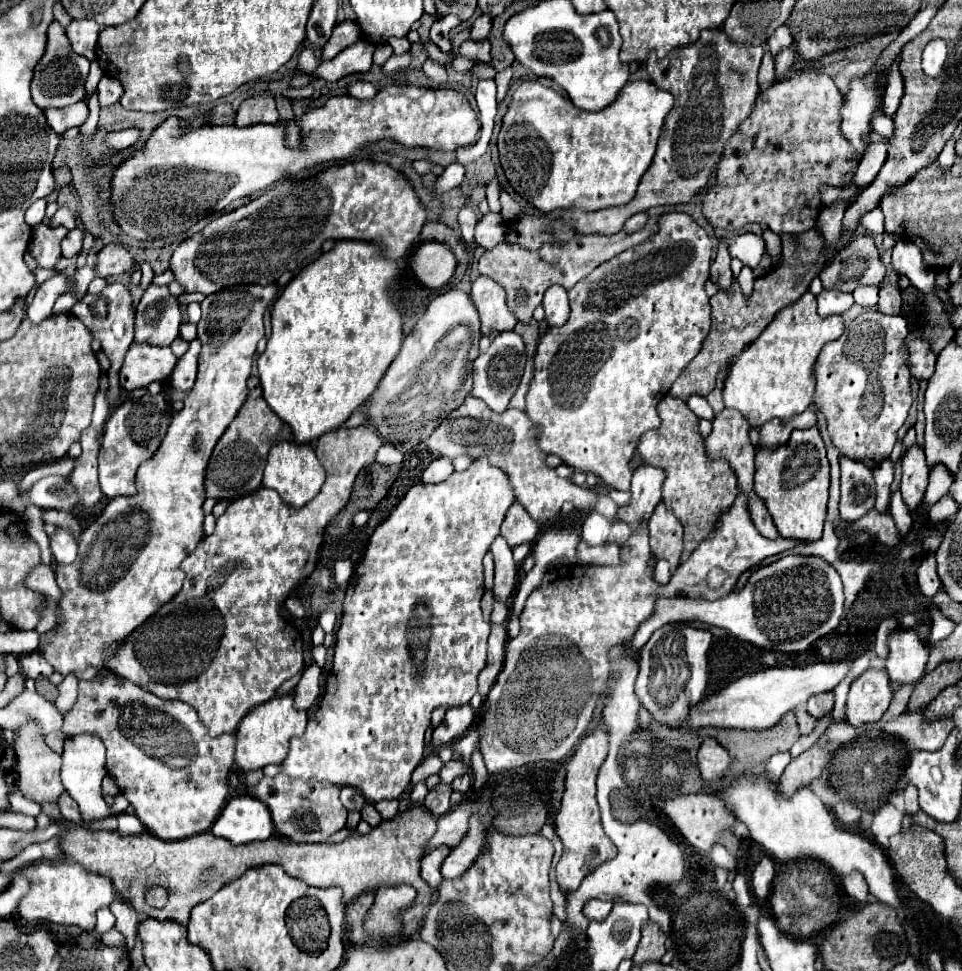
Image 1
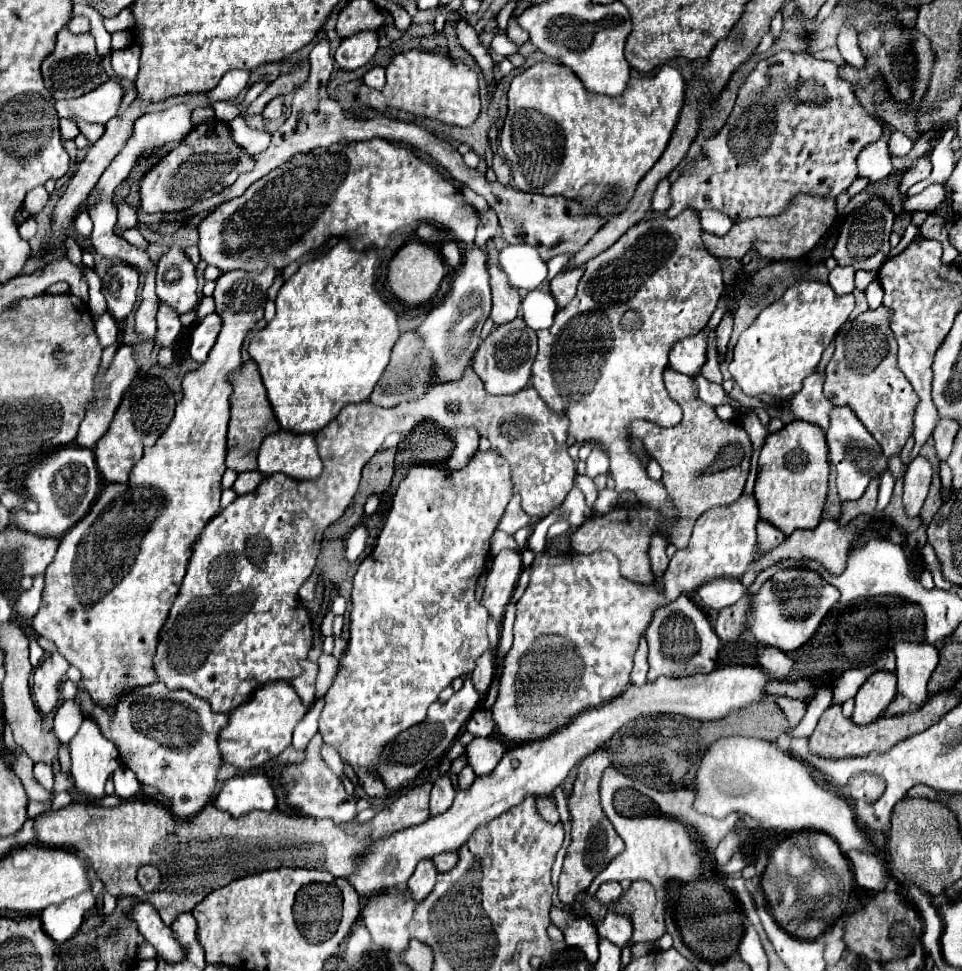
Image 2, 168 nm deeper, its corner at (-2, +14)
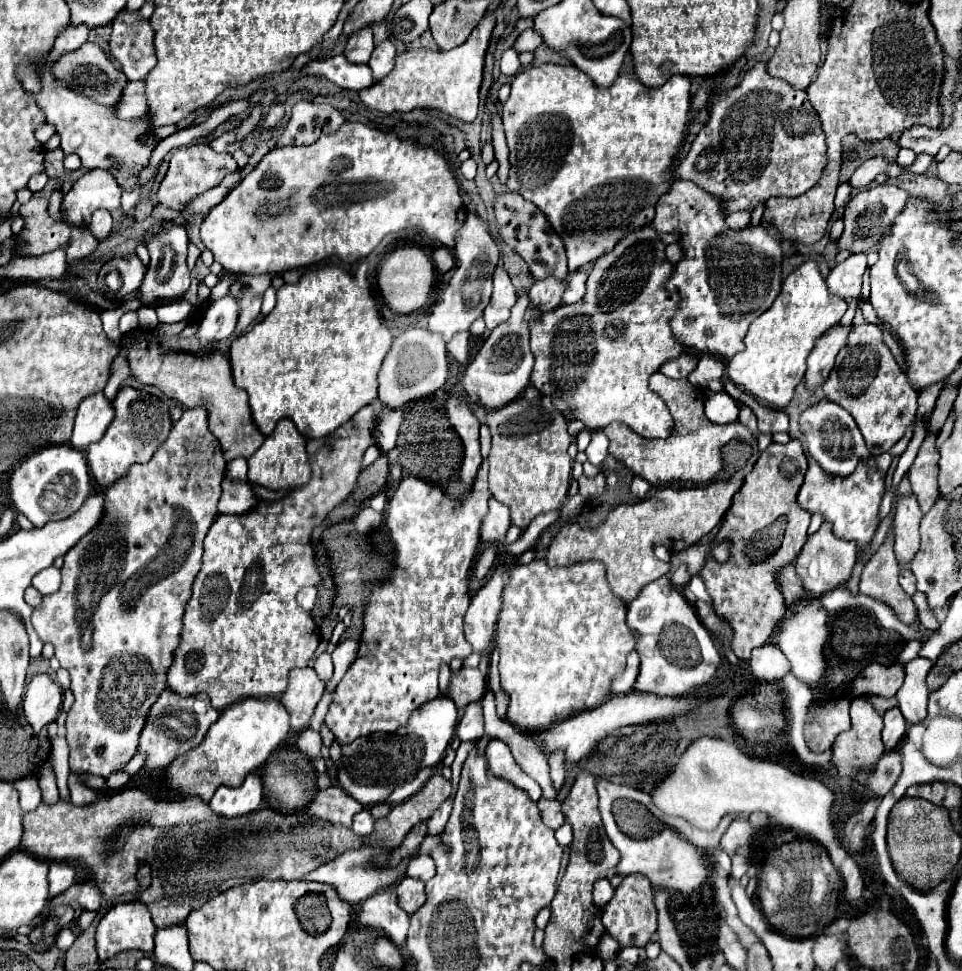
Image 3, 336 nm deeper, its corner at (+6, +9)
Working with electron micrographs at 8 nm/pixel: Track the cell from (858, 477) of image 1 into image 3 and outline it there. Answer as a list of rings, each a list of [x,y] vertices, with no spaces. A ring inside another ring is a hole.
[[[821,399],[819,403],[805,409],[799,417],[799,429],[803,433],[803,441],[805,441],[807,451],[817,459],[817,463],[827,473],[849,475],[859,465],[859,461],[869,455],[855,419],[843,407],[835,405],[829,399]]]

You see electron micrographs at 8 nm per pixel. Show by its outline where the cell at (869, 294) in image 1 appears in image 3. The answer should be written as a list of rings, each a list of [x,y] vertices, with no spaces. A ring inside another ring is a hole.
[[[877,325],[877,326],[879,327],[879,329],[881,329],[884,343],[889,347],[898,365],[901,367],[903,371],[905,371],[905,366],[903,363],[903,353],[902,353],[902,350],[899,349],[898,343],[887,331],[885,331],[882,328],[882,326],[880,325]]]

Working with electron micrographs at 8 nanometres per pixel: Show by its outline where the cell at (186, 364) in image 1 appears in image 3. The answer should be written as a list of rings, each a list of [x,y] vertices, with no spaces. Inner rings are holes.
[[[225,295],[211,303],[211,307],[205,311],[205,317],[199,325],[197,337],[201,343],[211,343],[229,337],[235,331],[237,319],[239,319],[239,305],[233,295]]]

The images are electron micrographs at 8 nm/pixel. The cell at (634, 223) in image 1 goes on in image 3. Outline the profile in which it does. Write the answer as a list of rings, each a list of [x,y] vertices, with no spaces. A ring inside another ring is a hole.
[[[675,181],[671,191],[665,193],[657,203],[657,213],[653,219],[653,227],[663,233],[677,233],[683,247],[689,247],[689,255],[683,255],[681,261],[673,267],[671,277],[667,279],[667,291],[679,293],[679,311],[669,319],[673,337],[679,345],[703,353],[717,355],[721,359],[731,359],[739,351],[745,349],[743,339],[747,335],[749,325],[765,313],[773,299],[777,299],[783,283],[783,245],[781,233],[763,217],[759,223],[749,223],[743,229],[733,229],[727,225],[727,215],[721,211],[723,201],[719,195],[711,195],[703,191],[693,181]]]

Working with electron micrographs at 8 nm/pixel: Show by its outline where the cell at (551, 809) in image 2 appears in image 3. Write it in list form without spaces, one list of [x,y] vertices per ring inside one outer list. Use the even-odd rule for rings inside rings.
[[[541,799],[539,803],[539,811],[541,811],[541,819],[549,829],[559,829],[565,823],[565,817],[561,813],[561,803],[555,799]]]

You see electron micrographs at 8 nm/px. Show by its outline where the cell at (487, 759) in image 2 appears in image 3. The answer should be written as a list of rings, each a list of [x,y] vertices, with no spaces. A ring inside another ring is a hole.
[[[493,739],[493,741],[487,745],[485,755],[487,755],[489,769],[491,769],[497,777],[513,783],[517,789],[523,789],[523,791],[531,797],[531,801],[537,803],[537,801],[541,799],[541,787],[539,787],[531,777],[527,777],[527,775],[523,773],[523,769],[515,763],[515,759],[513,759],[511,749],[509,749],[507,743],[503,743],[503,741],[499,741],[499,739]]]

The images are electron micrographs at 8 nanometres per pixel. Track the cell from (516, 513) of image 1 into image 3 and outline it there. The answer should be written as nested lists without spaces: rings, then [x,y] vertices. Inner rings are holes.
[[[489,499],[489,511],[481,521],[481,531],[479,537],[487,543],[503,543],[505,541],[505,533],[511,525],[509,519],[509,507],[501,505],[497,499]]]

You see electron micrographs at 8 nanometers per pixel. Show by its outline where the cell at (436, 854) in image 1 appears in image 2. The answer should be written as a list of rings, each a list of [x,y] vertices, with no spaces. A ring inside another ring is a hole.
[[[421,860],[417,864],[417,870],[413,872],[413,876],[407,882],[407,888],[413,892],[413,898],[419,902],[423,900],[435,886],[437,880],[437,868],[433,864],[433,860]]]

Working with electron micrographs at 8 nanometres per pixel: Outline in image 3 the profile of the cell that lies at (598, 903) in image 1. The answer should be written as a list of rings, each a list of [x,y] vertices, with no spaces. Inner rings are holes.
[[[599,879],[595,885],[593,885],[593,899],[595,899],[595,905],[597,907],[603,907],[609,899],[613,897],[613,887],[607,879]]]

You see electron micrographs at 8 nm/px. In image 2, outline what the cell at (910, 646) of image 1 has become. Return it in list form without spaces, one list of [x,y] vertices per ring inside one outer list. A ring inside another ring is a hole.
[[[903,640],[901,644],[895,646],[893,652],[895,652],[895,658],[897,658],[895,674],[897,674],[897,690],[899,690],[899,694],[909,698],[911,704],[921,706],[927,700],[927,680],[929,680],[931,672],[937,666],[937,648],[933,644]]]

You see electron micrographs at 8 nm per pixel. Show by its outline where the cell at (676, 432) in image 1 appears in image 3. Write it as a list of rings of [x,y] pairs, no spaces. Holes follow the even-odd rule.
[[[657,371],[649,379],[649,389],[665,401],[671,415],[675,417],[675,427],[667,439],[643,439],[623,423],[607,425],[603,431],[611,441],[609,453],[635,475],[649,481],[653,487],[661,487],[673,481],[699,483],[691,477],[717,477],[723,469],[723,445],[737,435],[751,435],[751,431],[739,421],[727,425],[711,423],[703,413],[703,389],[691,385],[687,379],[669,379]]]

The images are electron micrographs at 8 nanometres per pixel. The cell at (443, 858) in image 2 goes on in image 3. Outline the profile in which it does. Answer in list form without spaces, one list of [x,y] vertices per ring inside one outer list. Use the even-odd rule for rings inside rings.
[[[421,853],[417,857],[413,857],[407,865],[407,877],[411,879],[421,879],[421,881],[429,881],[435,873],[435,863],[429,855]]]

